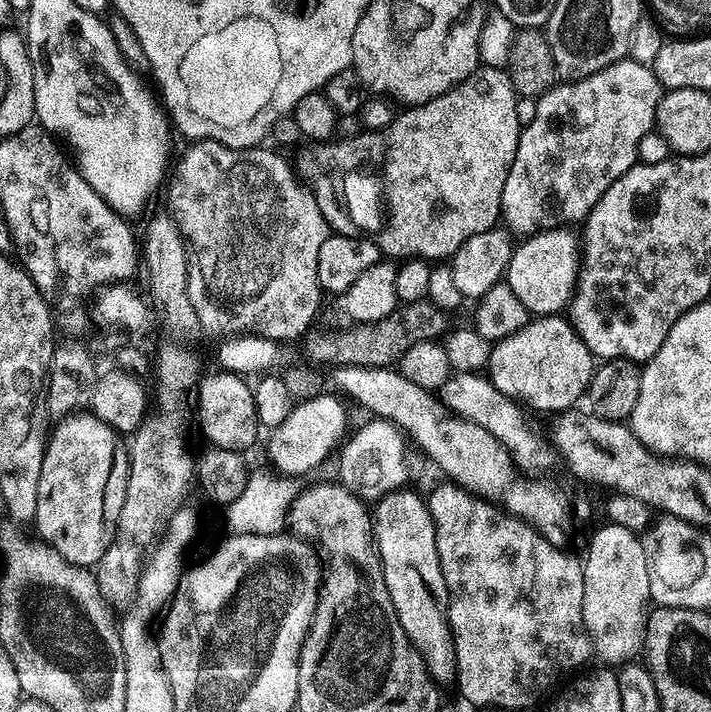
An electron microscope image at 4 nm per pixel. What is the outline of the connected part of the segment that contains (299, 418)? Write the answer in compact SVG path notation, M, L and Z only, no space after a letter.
M321 394L309 400L299 401L293 407L291 414L282 422L282 426L271 429L268 440L268 456L277 464L279 471L288 476L297 476L302 472L308 472L319 466L328 455L337 451L338 445L345 439L344 432L344 408L328 394Z

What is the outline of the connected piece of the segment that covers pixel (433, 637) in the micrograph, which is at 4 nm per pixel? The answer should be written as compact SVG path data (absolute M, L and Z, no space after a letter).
M397 490L375 501L371 517L376 549L384 567L390 602L394 602L406 638L424 659L426 670L437 685L451 685L456 678L456 647L448 625L448 587L438 562L436 531L425 497L408 491Z

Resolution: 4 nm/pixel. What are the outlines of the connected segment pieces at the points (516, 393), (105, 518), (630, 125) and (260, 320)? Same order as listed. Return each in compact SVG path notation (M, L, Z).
M537 315L529 319L526 326L506 338L495 341L491 345L486 375L492 385L504 396L509 396L521 405L533 404L540 412L559 414L573 407L576 399L587 393L594 375L594 357L592 352L582 342L582 338L572 329L571 323L563 315Z
M80 410L68 414L60 425L51 429L44 445L42 474L38 478L38 510L34 527L43 540L71 564L91 569L99 565L115 537L118 514L122 514L122 502L126 502L128 481L128 444L125 437L115 432L106 422L93 416L91 411Z
M630 58L614 62L581 80L557 82L542 93L535 101L532 121L523 125L517 153L502 190L500 211L503 223L508 223L507 231L527 238L543 229L563 229L587 220L608 187L637 163L640 139L653 131L661 95L662 85L651 67Z
M198 140L187 145L189 148L185 150L184 157L180 161L175 161L174 167L170 172L170 179L166 184L166 192L168 188L168 205L166 205L167 211L170 213L173 220L176 222L176 226L180 231L180 235L184 238L184 243L190 253L190 259L188 262L188 293L190 294L190 302L194 306L194 310L198 314L198 322L201 329L205 333L217 332L220 338L227 337L229 334L255 334L258 336L264 336L268 340L274 340L277 342L285 342L284 340L292 340L295 336L303 337L307 333L308 329L313 325L315 320L312 320L316 316L316 311L320 308L320 296L322 297L322 289L318 282L318 250L322 250L322 242L326 242L326 238L330 234L330 229L326 218L322 214L322 210L318 210L318 202L312 196L312 193L308 191L307 187L297 178L294 173L293 167L283 160L276 151L271 147L264 148L265 146L257 146L255 148L231 148L225 144L220 144L216 140Z

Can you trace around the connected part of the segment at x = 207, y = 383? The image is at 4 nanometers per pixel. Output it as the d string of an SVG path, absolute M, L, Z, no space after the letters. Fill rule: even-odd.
M216 370L213 376L205 375L198 385L198 391L194 396L194 408L198 413L198 420L200 416L200 428L211 447L244 454L255 442L256 435L262 432L258 410L254 406L253 385L244 380L247 379L235 372Z

